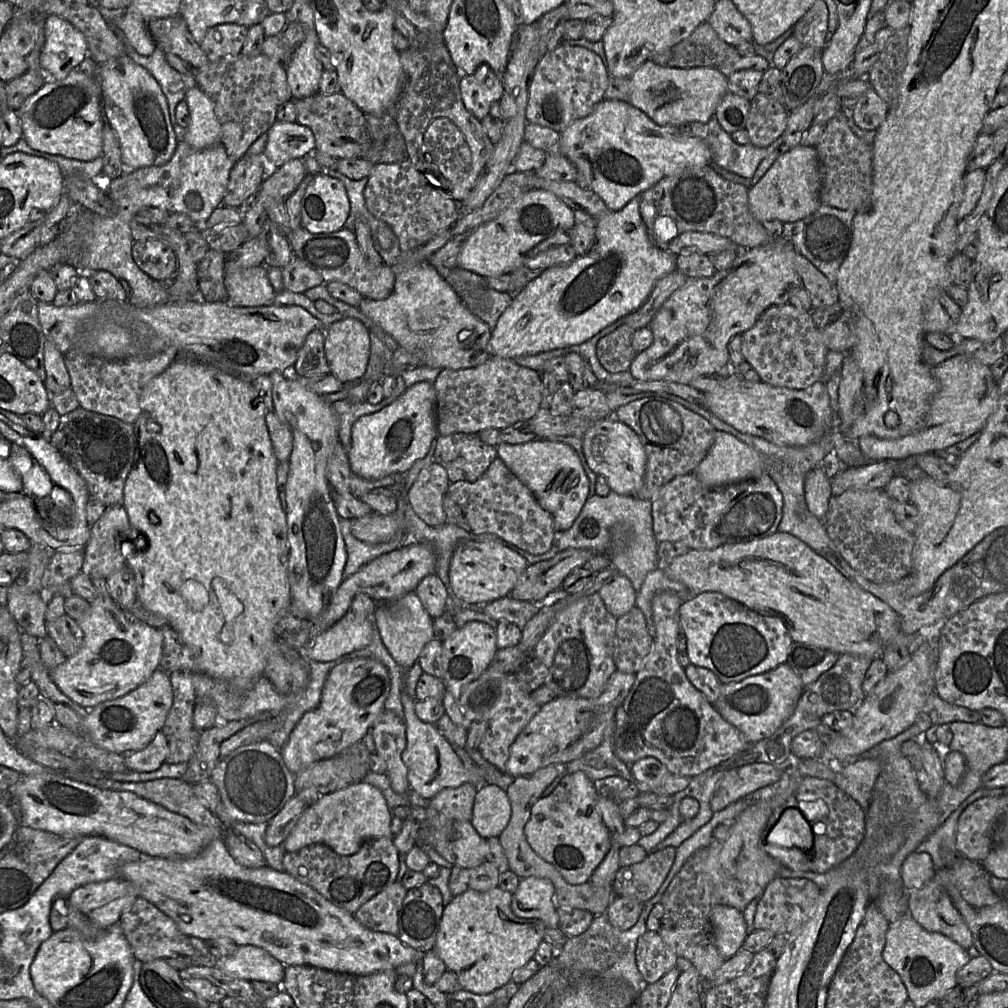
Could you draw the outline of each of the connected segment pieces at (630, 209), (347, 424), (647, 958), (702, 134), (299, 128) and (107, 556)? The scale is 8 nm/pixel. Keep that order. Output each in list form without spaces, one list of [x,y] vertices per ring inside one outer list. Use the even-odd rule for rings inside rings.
[[[639,197],[629,201],[619,211],[607,211],[595,220],[596,243],[590,252],[584,256],[578,256],[571,263],[561,266],[555,266],[544,271],[540,276],[529,282],[522,290],[513,295],[511,304],[499,317],[495,328],[492,330],[491,338],[488,344],[488,350],[491,356],[515,359],[520,356],[533,355],[541,352],[547,352],[555,349],[579,346],[580,344],[591,339],[601,330],[611,325],[618,319],[631,314],[638,310],[650,296],[656,283],[666,275],[677,270],[677,258],[672,253],[661,250],[651,240],[647,227],[643,223],[639,212]]]
[[[398,374],[396,380],[397,384],[391,396],[384,398],[378,404],[374,405],[366,401],[362,403],[352,403],[348,399],[339,400],[333,404],[334,412],[337,414],[340,422],[339,439],[346,453],[348,453],[351,447],[353,424],[360,417],[378,412],[384,407],[390,405],[407,389],[403,377],[400,374]]]
[[[647,930],[636,945],[636,963],[648,983],[658,981],[676,967],[677,954],[663,941],[658,932]]]
[[[713,115],[706,123],[690,123],[692,134],[701,139],[709,148],[712,163],[751,180],[760,162],[785,142],[781,135],[767,147],[759,148],[752,144],[740,145],[733,141]]]
[[[276,121],[267,133],[268,140],[263,154],[276,168],[316,151],[313,132],[297,122]]]
[[[122,505],[105,507],[102,516],[90,527],[90,539],[82,550],[84,562],[81,572],[90,580],[106,579],[125,564],[125,556],[121,552],[122,542],[138,538],[140,535],[131,527],[127,512]]]

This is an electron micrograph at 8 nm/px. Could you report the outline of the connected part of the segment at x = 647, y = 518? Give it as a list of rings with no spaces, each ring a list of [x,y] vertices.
[[[613,491],[604,497],[597,494],[589,496],[573,525],[568,530],[554,532],[552,545],[544,554],[533,555],[508,541],[501,541],[501,543],[523,556],[528,565],[549,560],[569,548],[587,549],[594,553],[603,553],[608,549],[610,529],[618,523],[626,523],[631,527],[631,541],[621,553],[610,555],[610,567],[625,575],[632,583],[635,592],[638,593],[647,574],[658,568],[658,543],[653,533],[650,501],[641,500],[635,496],[619,495]]]

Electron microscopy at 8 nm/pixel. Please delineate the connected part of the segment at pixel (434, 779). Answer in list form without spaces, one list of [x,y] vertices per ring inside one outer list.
[[[403,690],[401,703],[404,710],[407,745],[403,752],[403,762],[407,768],[407,780],[410,789],[422,799],[431,799],[446,788],[458,787],[464,783],[480,789],[486,784],[478,772],[464,767],[448,740],[440,734],[435,725],[421,721],[414,710],[416,697],[411,697]]]

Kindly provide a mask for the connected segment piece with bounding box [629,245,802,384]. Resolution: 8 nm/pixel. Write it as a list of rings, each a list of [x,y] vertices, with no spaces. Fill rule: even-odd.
[[[775,245],[747,249],[724,270],[716,271],[708,278],[688,278],[656,313],[649,325],[653,333],[653,343],[637,354],[629,372],[638,381],[666,380],[689,384],[694,378],[717,375],[729,362],[728,343],[730,339],[750,330],[760,316],[773,306],[788,303],[792,294],[802,286],[801,278],[786,257]]]

